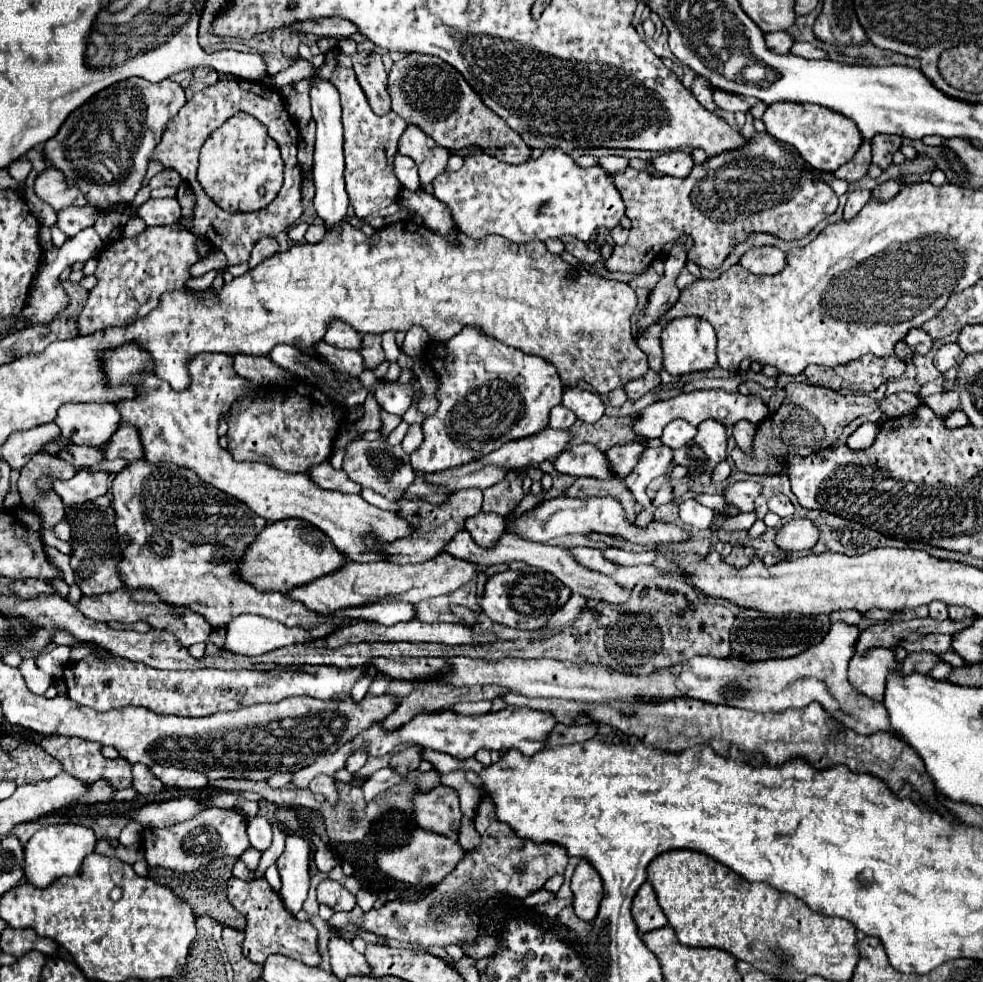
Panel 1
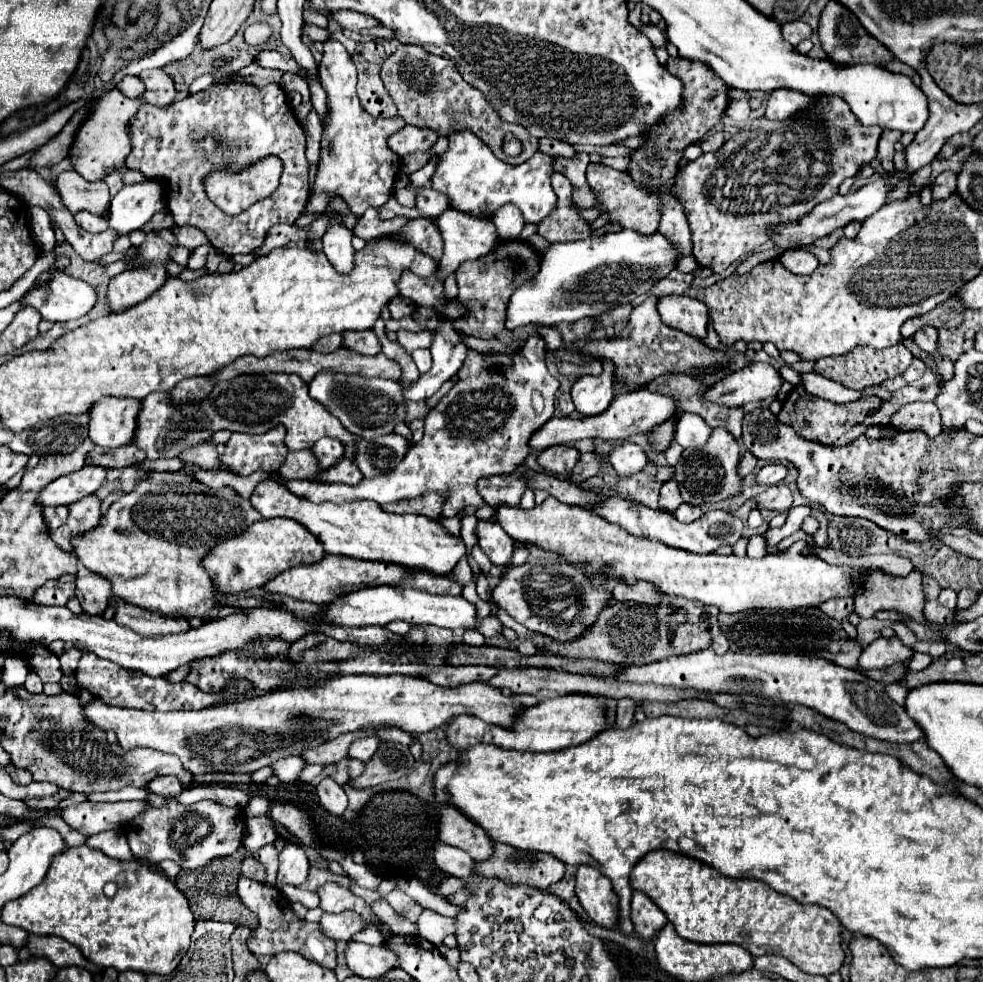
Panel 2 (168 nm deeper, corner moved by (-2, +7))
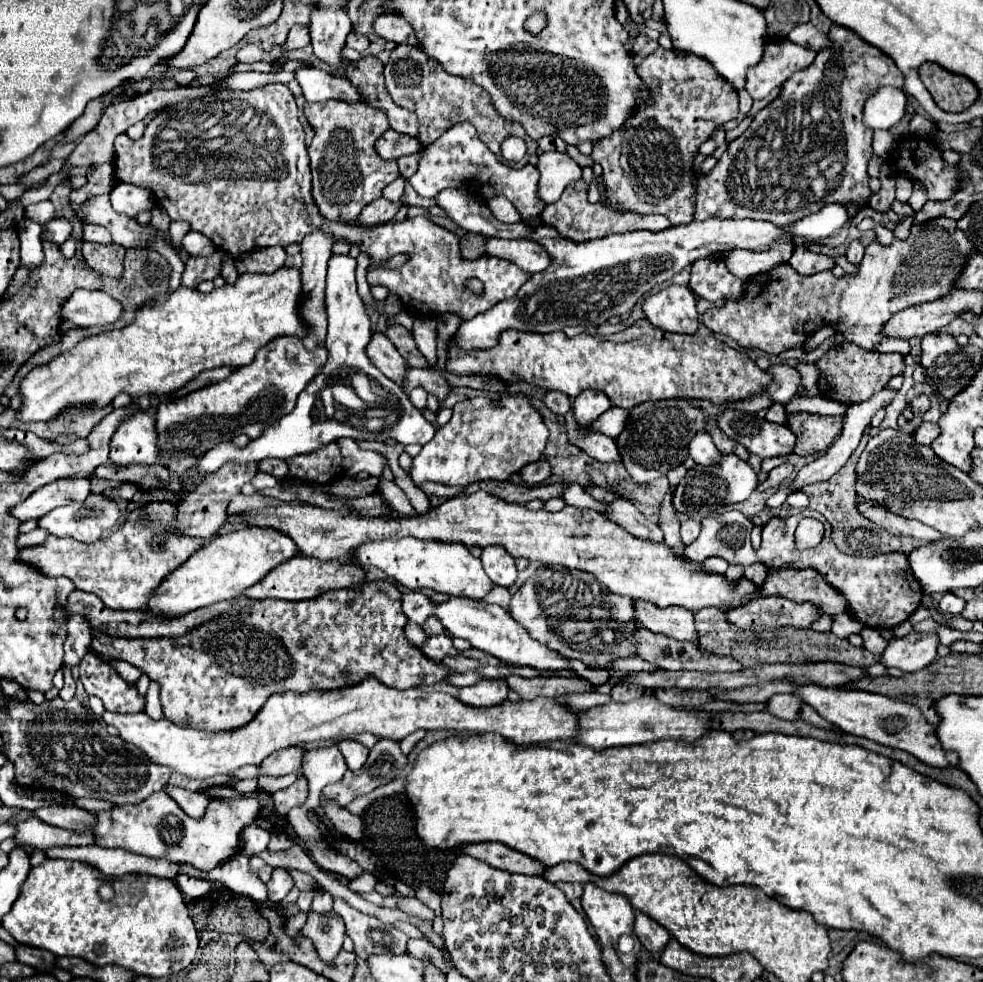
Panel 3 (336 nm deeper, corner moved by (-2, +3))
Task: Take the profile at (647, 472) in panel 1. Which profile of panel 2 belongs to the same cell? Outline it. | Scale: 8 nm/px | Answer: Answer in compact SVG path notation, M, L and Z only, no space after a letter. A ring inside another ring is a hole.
M626 440L610 450L608 462L620 476L628 476L628 474L640 472L648 464L648 456L638 444L632 444Z

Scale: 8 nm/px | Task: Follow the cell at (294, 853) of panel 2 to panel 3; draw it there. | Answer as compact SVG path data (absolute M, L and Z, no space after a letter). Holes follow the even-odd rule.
M274 868L272 878L268 880L266 886L268 886L268 900L274 902L274 904L278 904L278 902L282 902L282 900L286 898L286 894L292 890L294 880L292 880L292 876L290 876L288 870L284 870L284 868Z

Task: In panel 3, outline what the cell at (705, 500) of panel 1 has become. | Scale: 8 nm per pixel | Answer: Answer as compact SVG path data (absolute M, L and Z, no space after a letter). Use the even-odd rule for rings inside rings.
M792 492L792 494L788 494L788 498L786 498L786 502L784 502L786 506L792 506L792 508L806 508L808 506L808 498L806 498L806 494L804 492Z

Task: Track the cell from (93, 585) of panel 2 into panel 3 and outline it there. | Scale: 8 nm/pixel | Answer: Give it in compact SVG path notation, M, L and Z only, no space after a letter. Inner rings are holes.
M76 614L70 616L66 628L68 638L64 642L64 664L76 666L92 642L92 622L84 614Z

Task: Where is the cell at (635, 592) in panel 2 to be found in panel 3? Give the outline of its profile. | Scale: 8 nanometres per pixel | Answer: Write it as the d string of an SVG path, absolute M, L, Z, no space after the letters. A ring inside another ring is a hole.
M634 600L634 606L636 606L636 620L644 628L672 636L682 642L698 638L694 628L694 616L690 610L684 610L680 606L656 608L644 600Z

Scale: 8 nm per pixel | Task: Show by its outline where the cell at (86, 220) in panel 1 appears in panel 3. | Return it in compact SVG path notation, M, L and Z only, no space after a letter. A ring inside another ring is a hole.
M84 226L84 240L88 242L100 242L100 244L110 244L112 238L104 226Z

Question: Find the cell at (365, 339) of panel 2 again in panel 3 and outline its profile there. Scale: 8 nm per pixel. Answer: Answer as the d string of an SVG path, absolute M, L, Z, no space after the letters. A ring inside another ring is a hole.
M382 332L372 334L372 340L366 346L366 354L382 374L400 384L406 370L406 362Z

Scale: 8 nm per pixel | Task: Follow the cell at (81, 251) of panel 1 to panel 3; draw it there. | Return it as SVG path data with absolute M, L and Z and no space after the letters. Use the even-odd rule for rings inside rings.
M80 288L64 302L62 320L76 326L106 326L120 318L120 306L122 304L106 292Z

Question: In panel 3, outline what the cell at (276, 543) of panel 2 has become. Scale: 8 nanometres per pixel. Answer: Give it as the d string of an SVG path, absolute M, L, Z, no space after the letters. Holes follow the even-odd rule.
M246 526L236 532L220 534L210 544L192 554L176 572L172 572L164 584L154 592L148 610L164 616L184 616L192 610L236 598L256 582L260 582L272 568L298 556L296 544L276 528Z

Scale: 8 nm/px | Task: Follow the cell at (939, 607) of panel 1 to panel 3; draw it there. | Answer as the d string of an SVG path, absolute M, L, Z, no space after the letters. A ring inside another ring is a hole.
M946 592L946 594L942 596L938 608L940 608L942 612L948 612L948 614L960 614L960 612L964 610L964 604L966 604L966 602L964 602L962 598L954 596L952 592Z

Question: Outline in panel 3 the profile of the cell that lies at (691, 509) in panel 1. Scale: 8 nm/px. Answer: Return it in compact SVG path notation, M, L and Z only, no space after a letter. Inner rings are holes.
M686 520L686 522L682 522L680 536L682 536L682 542L684 542L684 544L690 544L692 540L696 540L698 534L700 534L700 522L696 522L696 520Z

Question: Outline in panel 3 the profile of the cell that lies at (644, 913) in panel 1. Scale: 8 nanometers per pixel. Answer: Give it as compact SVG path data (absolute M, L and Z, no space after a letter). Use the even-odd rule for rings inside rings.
M636 912L634 934L638 936L638 940L642 942L642 946L648 952L660 952L670 940L670 932L664 926L660 926L656 920L652 920L650 916L646 916L642 912Z

